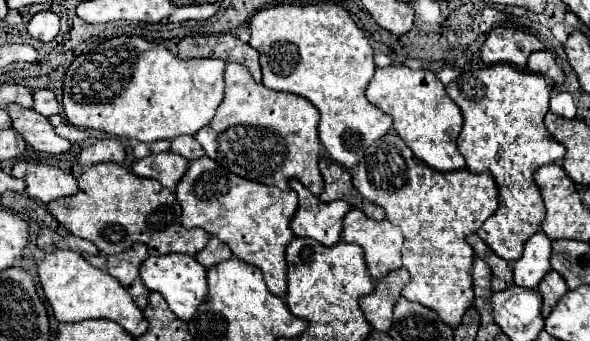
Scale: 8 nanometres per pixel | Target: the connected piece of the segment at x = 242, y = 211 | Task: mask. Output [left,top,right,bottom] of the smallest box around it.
[175,155,299,297]

